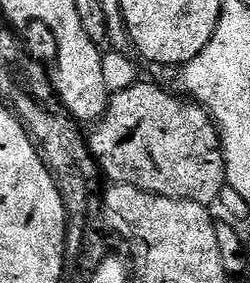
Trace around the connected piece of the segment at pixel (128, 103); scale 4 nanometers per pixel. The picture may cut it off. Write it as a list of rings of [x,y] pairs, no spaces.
[[[138,82],[121,92],[111,93],[104,115],[95,121],[93,128],[96,129],[93,130],[92,137],[87,137],[87,148],[96,159],[97,169],[103,175],[105,172],[112,184],[129,184],[162,198],[212,206],[226,192],[226,166],[220,149],[220,135],[216,133],[216,123],[201,104],[180,96],[175,96],[156,84],[144,82]]]

